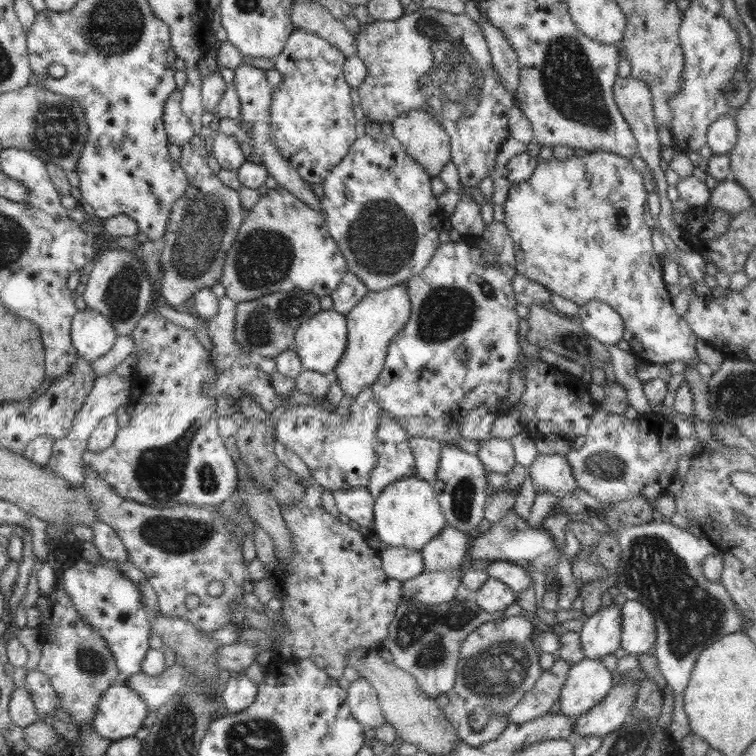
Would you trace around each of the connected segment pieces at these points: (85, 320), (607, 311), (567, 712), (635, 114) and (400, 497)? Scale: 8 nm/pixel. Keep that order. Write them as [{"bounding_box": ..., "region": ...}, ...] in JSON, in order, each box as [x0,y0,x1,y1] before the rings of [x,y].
[{"bounding_box":[70,308,118,361],"region":[[[93,308],[76,312],[71,322],[70,334],[77,356],[90,361],[104,356],[118,337],[108,317]]]},{"bounding_box":[578,300,624,346],"region":[[[589,300],[579,306],[578,318],[586,334],[606,346],[623,338],[624,321],[616,310],[601,300]]]},{"bounding_box":[559,658,613,718],"region":[[[584,658],[571,665],[559,701],[562,715],[576,718],[584,715],[613,687],[612,672],[601,660]]]},{"bounding_box":[614,76,692,253],"region":[[[631,76],[626,77],[626,79],[618,77],[614,81],[614,101],[619,111],[623,114],[623,117],[627,119],[630,128],[633,130],[634,138],[637,140],[637,153],[642,160],[647,162],[649,170],[653,173],[656,182],[656,191],[660,198],[660,213],[658,220],[661,229],[672,239],[672,242],[674,242],[680,251],[684,251],[685,253],[691,251],[692,247],[680,236],[678,227],[673,221],[672,203],[667,196],[668,183],[664,171],[660,166],[660,154],[664,146],[658,140],[658,126],[654,114],[654,105],[652,105],[652,93],[650,93],[648,85],[646,85],[646,82],[643,80],[636,80]]]},{"bounding_box":[372,474,447,548],"region":[[[416,474],[390,484],[380,492],[374,504],[374,523],[372,533],[378,534],[380,540],[396,548],[421,548],[432,540],[447,525],[433,485]]]}]

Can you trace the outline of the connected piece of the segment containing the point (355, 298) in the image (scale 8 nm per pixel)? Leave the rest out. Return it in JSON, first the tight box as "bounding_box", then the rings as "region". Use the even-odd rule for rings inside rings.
{"bounding_box":[329,270,368,315],"region":[[[348,270],[342,277],[341,283],[337,284],[329,295],[333,300],[333,309],[347,315],[368,292],[367,285]]]}

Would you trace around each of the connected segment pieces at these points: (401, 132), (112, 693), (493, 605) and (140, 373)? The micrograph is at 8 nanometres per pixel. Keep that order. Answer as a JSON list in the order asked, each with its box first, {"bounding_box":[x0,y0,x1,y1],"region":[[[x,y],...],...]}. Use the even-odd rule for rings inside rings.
[{"bounding_box":[391,109,451,178],"region":[[[420,109],[405,112],[391,123],[392,135],[399,140],[404,152],[421,164],[431,178],[439,175],[444,165],[451,160],[450,135],[442,128],[439,121]]]},{"bounding_box":[92,682,149,741],"region":[[[119,682],[100,695],[92,727],[111,741],[132,737],[142,728],[149,710],[138,692]]]},{"bounding_box":[472,577,516,613],"region":[[[489,577],[482,584],[482,588],[473,592],[472,597],[480,608],[489,613],[494,613],[497,610],[506,610],[510,604],[516,602],[514,591],[500,583],[500,580],[492,577]]]},{"bounding_box":[82,310,237,508],"region":[[[152,310],[138,322],[131,332],[133,353],[138,359],[136,375],[138,385],[152,396],[130,396],[134,412],[128,426],[120,427],[113,444],[99,454],[82,455],[82,468],[86,466],[104,480],[110,490],[121,498],[152,508],[174,508],[180,504],[214,508],[237,492],[237,466],[219,436],[216,399],[203,393],[201,386],[215,380],[209,352],[196,339],[194,330],[178,326]]]}]

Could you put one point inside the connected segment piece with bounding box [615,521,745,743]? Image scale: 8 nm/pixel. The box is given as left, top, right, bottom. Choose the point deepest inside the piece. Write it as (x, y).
(661, 566)

